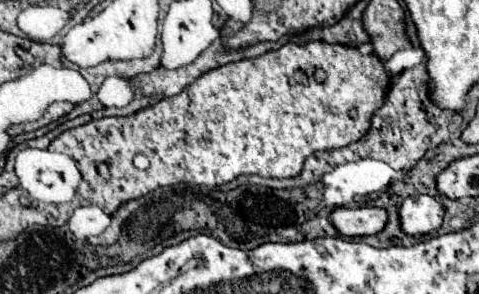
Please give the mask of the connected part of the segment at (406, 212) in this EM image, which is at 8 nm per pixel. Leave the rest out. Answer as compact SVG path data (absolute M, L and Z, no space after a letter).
M429 195L407 197L399 207L401 231L411 237L427 235L441 227L443 223L443 205Z

